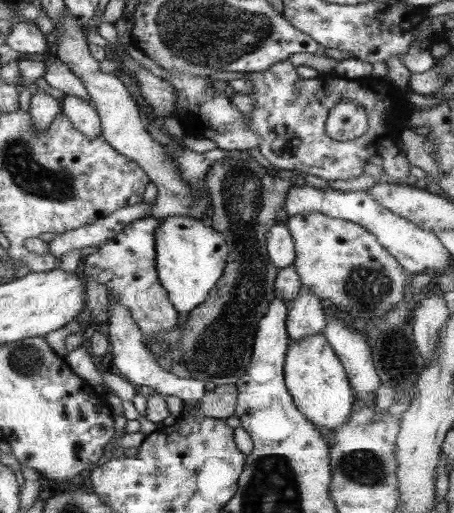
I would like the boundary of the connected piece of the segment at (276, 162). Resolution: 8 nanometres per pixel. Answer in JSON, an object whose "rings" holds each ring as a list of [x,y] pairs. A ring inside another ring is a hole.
{"rings":[[[287,59],[278,63],[273,64],[272,67],[269,67],[267,70],[261,72],[252,72],[246,76],[246,79],[251,83],[252,91],[248,94],[251,98],[255,98],[255,104],[253,111],[248,113],[248,127],[258,134],[259,137],[259,152],[263,154],[263,156],[270,162],[271,170],[296,170],[301,171],[303,173],[314,174],[315,176],[319,176],[323,180],[334,181],[334,180],[349,180],[352,178],[357,178],[359,175],[363,175],[365,171],[365,167],[368,164],[374,164],[377,166],[381,166],[383,168],[383,179],[386,179],[387,182],[393,184],[403,184],[405,182],[411,182],[411,177],[409,172],[409,161],[406,157],[406,151],[403,149],[403,144],[400,137],[400,130],[397,128],[399,124],[402,124],[401,127],[407,127],[404,125],[405,120],[407,119],[408,112],[411,113],[412,108],[406,102],[406,94],[407,90],[403,87],[401,83],[393,83],[389,84],[385,82],[383,78],[375,78],[369,76],[367,78],[363,78],[363,80],[358,79],[346,79],[342,76],[337,75],[335,72],[332,74],[319,74],[315,78],[312,79],[304,79],[301,78],[297,74],[296,66],[292,63],[291,59]],[[345,99],[353,99],[355,103],[361,105],[366,111],[368,116],[368,129],[367,132],[363,136],[356,138],[355,140],[350,141],[336,141],[332,136],[328,135],[326,131],[325,125],[328,117],[328,112],[331,110],[332,106],[335,106],[338,102],[341,102]]]}

